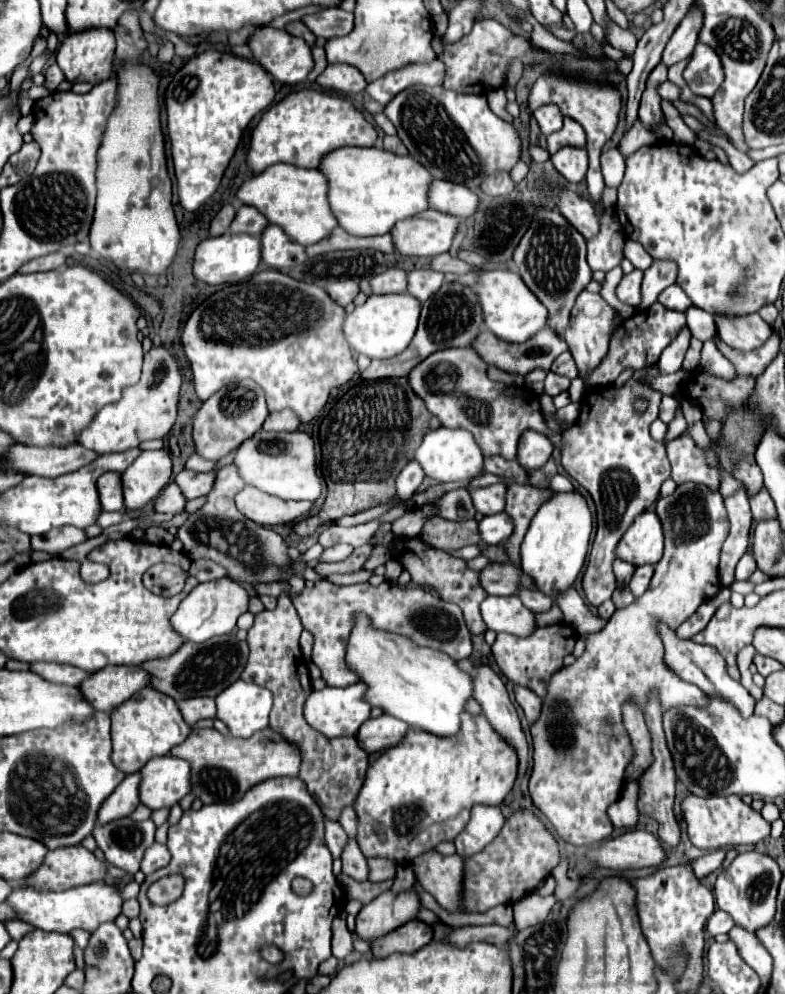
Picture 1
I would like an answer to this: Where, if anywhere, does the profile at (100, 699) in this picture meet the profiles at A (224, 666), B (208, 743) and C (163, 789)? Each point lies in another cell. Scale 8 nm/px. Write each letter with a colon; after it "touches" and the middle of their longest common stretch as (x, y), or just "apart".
A: touches (147, 674)
B: apart
C: apart

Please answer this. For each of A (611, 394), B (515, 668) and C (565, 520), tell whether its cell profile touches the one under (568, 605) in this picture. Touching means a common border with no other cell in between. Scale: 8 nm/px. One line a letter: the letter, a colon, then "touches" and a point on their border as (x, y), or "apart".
A: touches (585, 601)
B: touches (572, 627)
C: touches (562, 591)

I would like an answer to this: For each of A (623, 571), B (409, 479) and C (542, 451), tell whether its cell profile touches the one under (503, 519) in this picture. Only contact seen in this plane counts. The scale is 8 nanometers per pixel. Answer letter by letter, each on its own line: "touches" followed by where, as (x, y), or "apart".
A: apart
B: apart
C: apart

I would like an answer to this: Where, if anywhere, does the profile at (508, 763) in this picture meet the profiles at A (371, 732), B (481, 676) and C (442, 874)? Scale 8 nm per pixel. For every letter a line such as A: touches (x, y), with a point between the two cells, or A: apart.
A: touches (396, 742)
B: touches (507, 742)
C: touches (421, 853)

